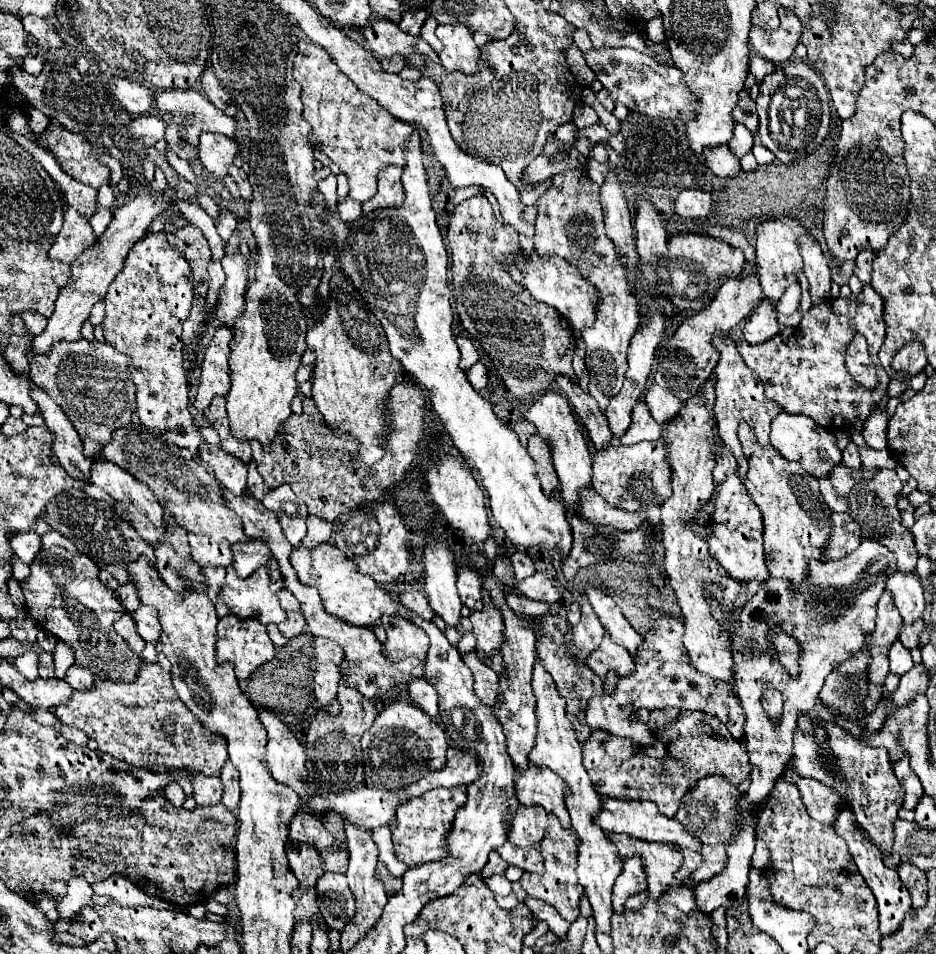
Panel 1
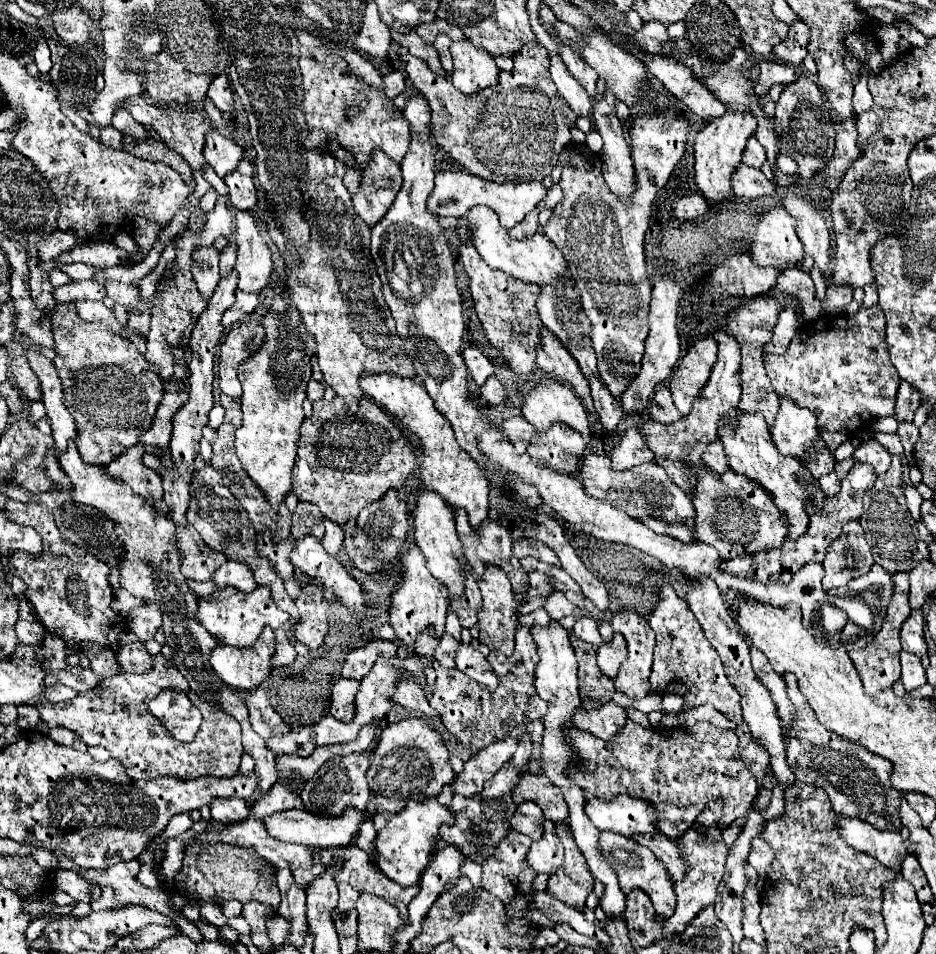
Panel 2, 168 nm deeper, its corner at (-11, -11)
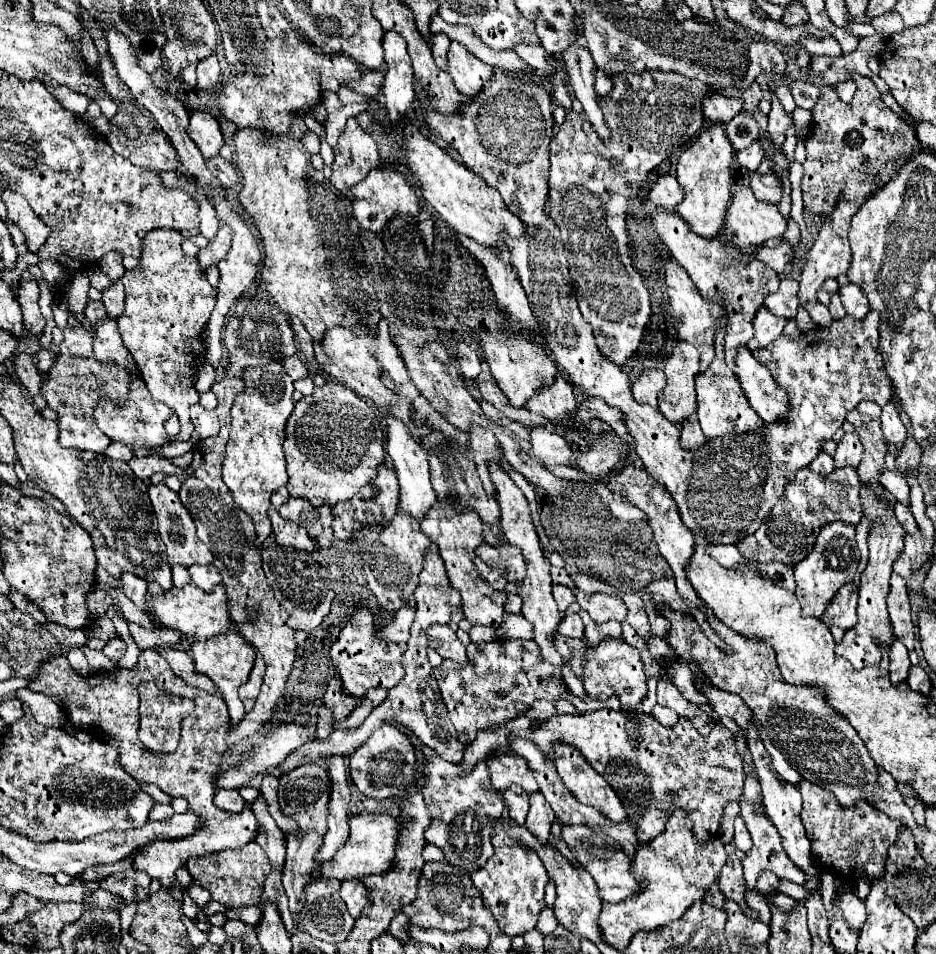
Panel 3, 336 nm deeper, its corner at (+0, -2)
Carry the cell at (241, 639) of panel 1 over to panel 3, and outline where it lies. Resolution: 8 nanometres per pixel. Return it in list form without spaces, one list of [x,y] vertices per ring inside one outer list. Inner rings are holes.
[[[231,629],[227,635],[223,635],[223,639],[205,639],[201,643],[193,643],[191,655],[193,655],[193,661],[195,661],[195,671],[207,675],[219,687],[219,691],[223,693],[223,699],[227,701],[227,707],[229,707],[231,723],[233,725],[239,723],[243,719],[245,709],[241,705],[237,689],[247,681],[247,677],[253,669],[255,647],[237,629]]]

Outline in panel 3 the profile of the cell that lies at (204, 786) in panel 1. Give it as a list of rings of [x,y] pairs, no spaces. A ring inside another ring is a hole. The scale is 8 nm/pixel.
[[[219,789],[219,791],[215,793],[213,803],[215,803],[219,809],[223,809],[223,811],[241,811],[241,809],[245,807],[243,797],[241,797],[239,791],[235,791],[235,789]]]

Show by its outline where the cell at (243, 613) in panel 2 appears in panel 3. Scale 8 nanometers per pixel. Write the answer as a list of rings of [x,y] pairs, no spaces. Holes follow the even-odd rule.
[[[189,583],[185,587],[179,587],[179,589],[173,587],[165,593],[157,593],[153,597],[147,597],[147,613],[153,613],[153,611],[165,627],[177,629],[185,637],[197,635],[201,639],[211,639],[217,635],[225,635],[233,625],[233,619],[229,615],[229,597],[227,597],[223,583],[215,585],[211,593],[195,587],[195,583]]]

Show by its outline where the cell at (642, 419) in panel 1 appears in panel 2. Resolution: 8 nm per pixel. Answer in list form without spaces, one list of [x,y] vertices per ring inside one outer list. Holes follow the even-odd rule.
[[[628,428],[624,436],[618,440],[618,444],[608,454],[612,466],[616,472],[630,470],[638,464],[646,464],[654,460],[654,454],[646,448],[644,436],[638,428]]]

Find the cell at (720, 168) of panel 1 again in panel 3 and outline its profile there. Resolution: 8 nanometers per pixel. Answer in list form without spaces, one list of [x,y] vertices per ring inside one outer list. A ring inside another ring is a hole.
[[[741,169],[741,177],[749,183],[749,189],[753,191],[753,195],[757,199],[767,199],[771,203],[779,203],[781,195],[779,195],[779,181],[775,179],[773,173],[759,173],[759,171],[747,171],[747,169]]]

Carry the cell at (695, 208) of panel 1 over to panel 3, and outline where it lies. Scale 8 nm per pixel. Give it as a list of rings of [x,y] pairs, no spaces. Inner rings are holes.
[[[659,177],[655,185],[651,185],[649,199],[663,209],[675,209],[683,201],[685,193],[677,181],[677,177]]]

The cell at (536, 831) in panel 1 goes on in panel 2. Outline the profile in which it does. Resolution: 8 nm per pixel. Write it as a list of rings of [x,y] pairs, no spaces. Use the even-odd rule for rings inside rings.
[[[522,802],[514,812],[510,824],[512,824],[512,830],[522,832],[532,840],[538,840],[542,836],[542,820],[544,820],[544,814],[534,802]]]

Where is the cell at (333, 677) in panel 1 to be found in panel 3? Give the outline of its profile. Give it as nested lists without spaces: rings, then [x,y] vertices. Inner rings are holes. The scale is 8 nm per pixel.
[[[335,669],[335,675],[329,679],[327,683],[327,691],[323,695],[323,705],[327,705],[333,713],[333,717],[337,721],[343,721],[353,709],[355,705],[359,703],[359,699],[351,697],[351,695],[345,695],[343,693],[343,687],[341,687],[341,679],[337,675],[337,669]]]

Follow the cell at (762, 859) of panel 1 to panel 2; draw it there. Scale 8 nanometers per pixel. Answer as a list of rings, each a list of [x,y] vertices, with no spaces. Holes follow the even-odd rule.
[[[754,840],[752,848],[750,848],[750,856],[748,856],[748,864],[754,866],[758,872],[768,872],[770,864],[774,860],[774,850],[762,840]]]

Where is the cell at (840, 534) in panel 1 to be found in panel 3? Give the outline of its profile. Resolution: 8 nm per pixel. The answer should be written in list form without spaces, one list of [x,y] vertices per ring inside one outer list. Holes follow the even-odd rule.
[[[827,523],[815,541],[813,551],[795,565],[795,583],[797,599],[801,603],[803,615],[821,617],[827,603],[833,599],[837,589],[845,583],[851,583],[859,565],[859,549],[855,541],[855,525],[851,523]]]

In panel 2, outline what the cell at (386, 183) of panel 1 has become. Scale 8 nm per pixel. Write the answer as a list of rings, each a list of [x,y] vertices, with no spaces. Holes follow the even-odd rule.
[[[372,152],[370,164],[362,170],[360,186],[352,194],[352,202],[358,216],[368,226],[380,222],[392,206],[394,196],[400,190],[400,184],[400,164],[390,160],[384,152]]]

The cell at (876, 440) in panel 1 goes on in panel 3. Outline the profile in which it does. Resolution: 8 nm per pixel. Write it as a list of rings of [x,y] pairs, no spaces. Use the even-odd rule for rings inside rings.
[[[845,433],[843,439],[837,445],[837,453],[835,453],[835,467],[857,467],[863,459],[863,443],[859,441],[857,433]]]

